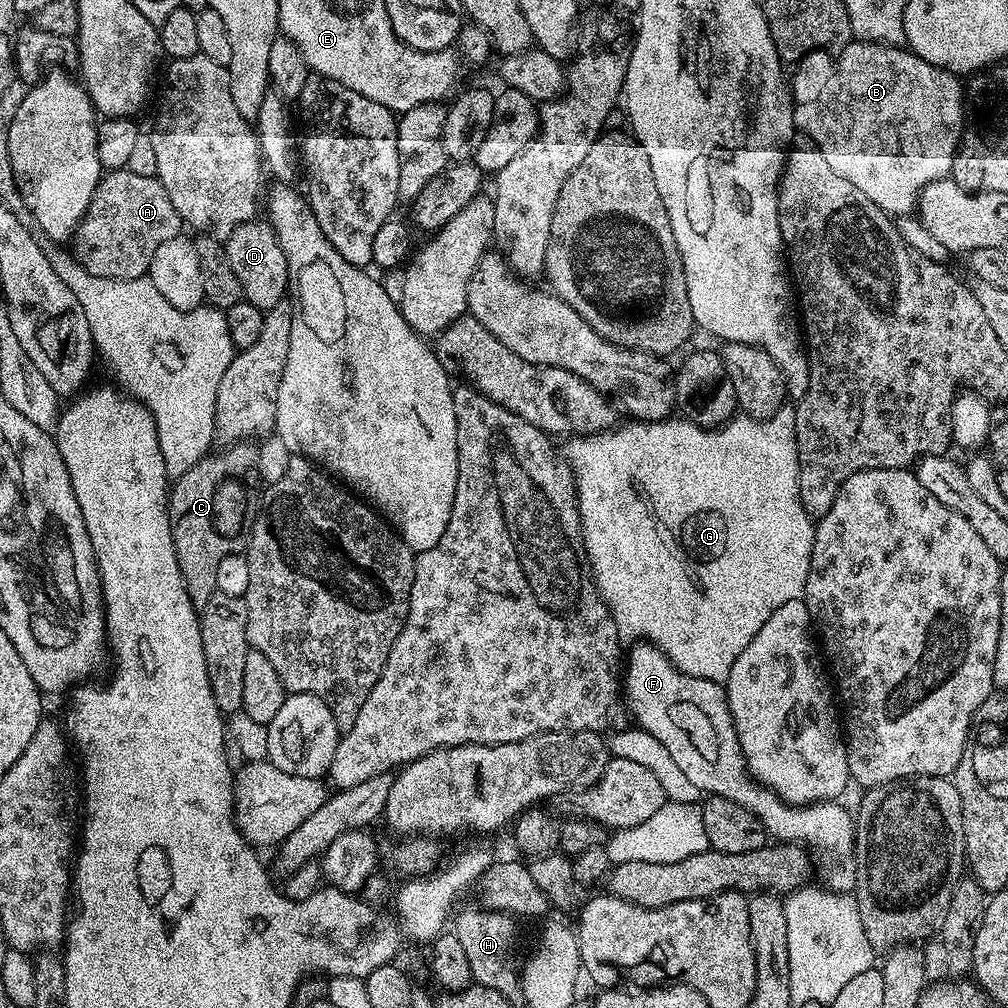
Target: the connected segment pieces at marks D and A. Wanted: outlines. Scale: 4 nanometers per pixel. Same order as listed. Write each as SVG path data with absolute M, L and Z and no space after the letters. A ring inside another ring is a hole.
M257 218L238 226L238 230L231 232L227 240L223 241L223 245L226 258L230 262L230 270L234 270L238 282L242 282L244 299L261 310L278 306L278 302L285 299L288 290L286 254L282 254L276 231L267 219Z
M128 168L108 170L98 186L74 233L74 255L92 276L129 280L148 275L150 258L162 242L181 235L182 221L170 194L155 176L134 174Z

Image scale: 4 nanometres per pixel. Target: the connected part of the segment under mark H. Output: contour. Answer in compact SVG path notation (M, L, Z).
M483 906L475 907L461 907L454 916L454 931L470 962L472 979L482 986L490 986L490 990L498 990L498 994L502 994L507 1000L519 1001L521 969L518 967L518 960L516 964L517 921L506 912L495 912L493 908Z

